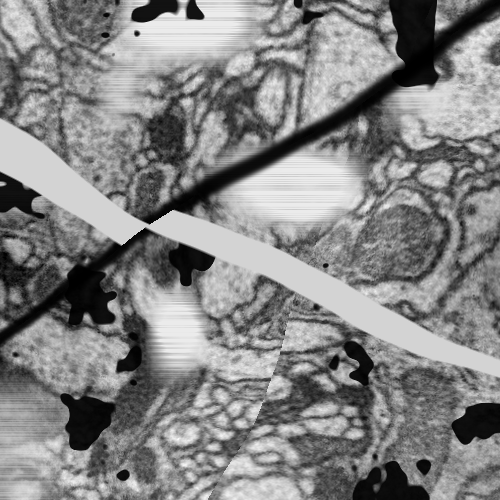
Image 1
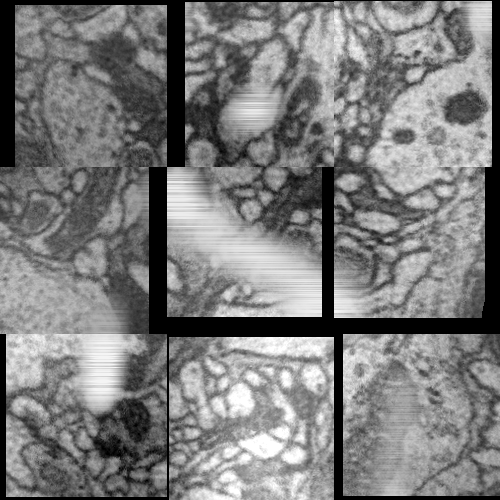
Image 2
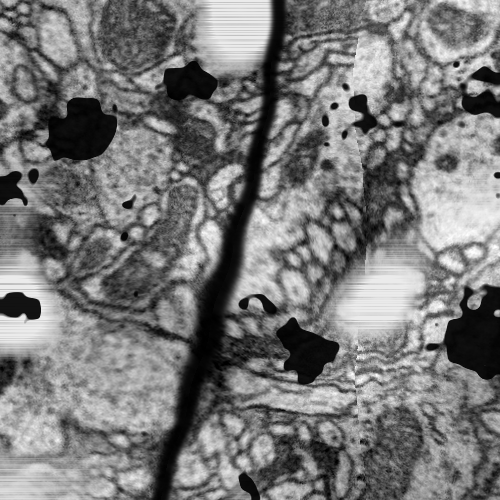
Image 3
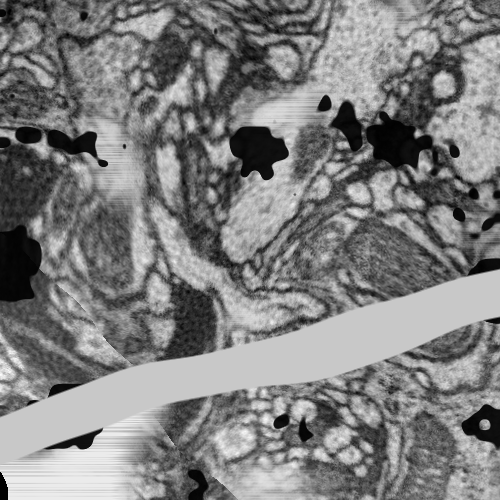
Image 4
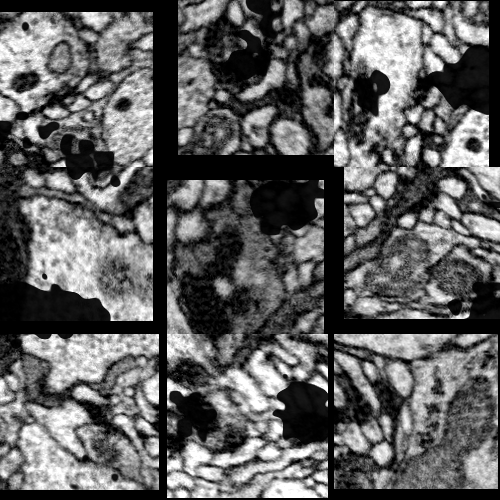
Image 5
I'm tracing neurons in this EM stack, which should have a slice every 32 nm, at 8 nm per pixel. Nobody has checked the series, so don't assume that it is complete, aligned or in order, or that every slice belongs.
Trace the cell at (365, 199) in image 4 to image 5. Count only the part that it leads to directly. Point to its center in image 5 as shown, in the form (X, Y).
(409, 220)

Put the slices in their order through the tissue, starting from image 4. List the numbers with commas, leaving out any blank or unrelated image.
4, 1, 3, 2, 5

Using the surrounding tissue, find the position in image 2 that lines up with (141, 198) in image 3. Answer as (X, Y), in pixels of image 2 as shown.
(101, 166)

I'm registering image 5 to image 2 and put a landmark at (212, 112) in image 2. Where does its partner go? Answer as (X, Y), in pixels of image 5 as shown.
(298, 96)

